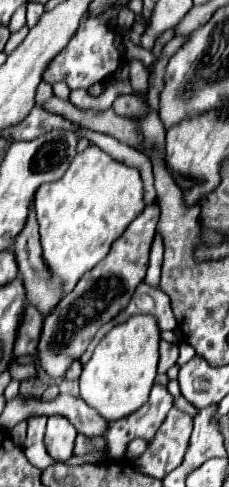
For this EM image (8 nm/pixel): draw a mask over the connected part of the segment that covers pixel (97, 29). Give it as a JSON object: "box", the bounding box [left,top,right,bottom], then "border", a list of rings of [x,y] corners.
{"box":[43,17,121,89],"border":[[[85,17],[77,33],[69,41],[69,45],[45,69],[43,81],[51,85],[57,81],[65,81],[71,89],[87,89],[89,85],[113,75],[119,63],[121,63],[121,55],[113,45],[113,27],[103,25],[97,17]]]}

